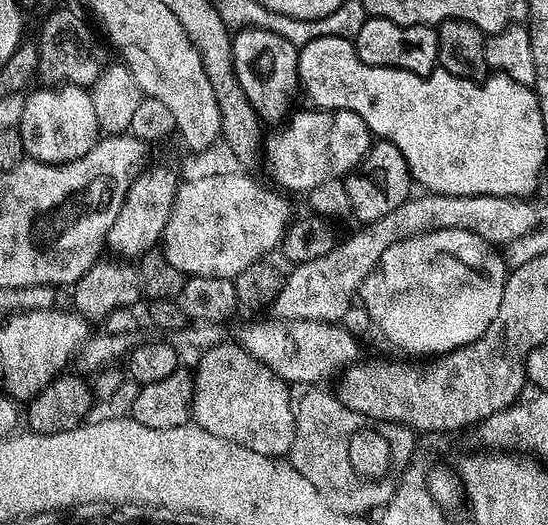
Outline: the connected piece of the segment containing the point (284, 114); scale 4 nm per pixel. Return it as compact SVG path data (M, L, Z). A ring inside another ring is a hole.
M246 28L233 35L233 60L235 77L239 77L239 85L243 85L243 93L247 93L247 101L251 101L257 118L265 125L284 124L294 110L293 98L299 95L301 87L299 49L278 33Z

